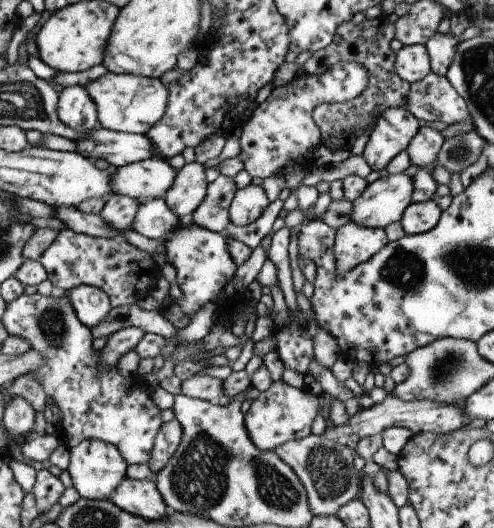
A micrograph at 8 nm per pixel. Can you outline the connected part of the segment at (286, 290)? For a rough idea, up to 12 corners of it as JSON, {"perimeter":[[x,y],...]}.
{"perimeter":[[288,228],[268,237],[266,258],[276,268],[289,314],[297,306],[287,258]]}

